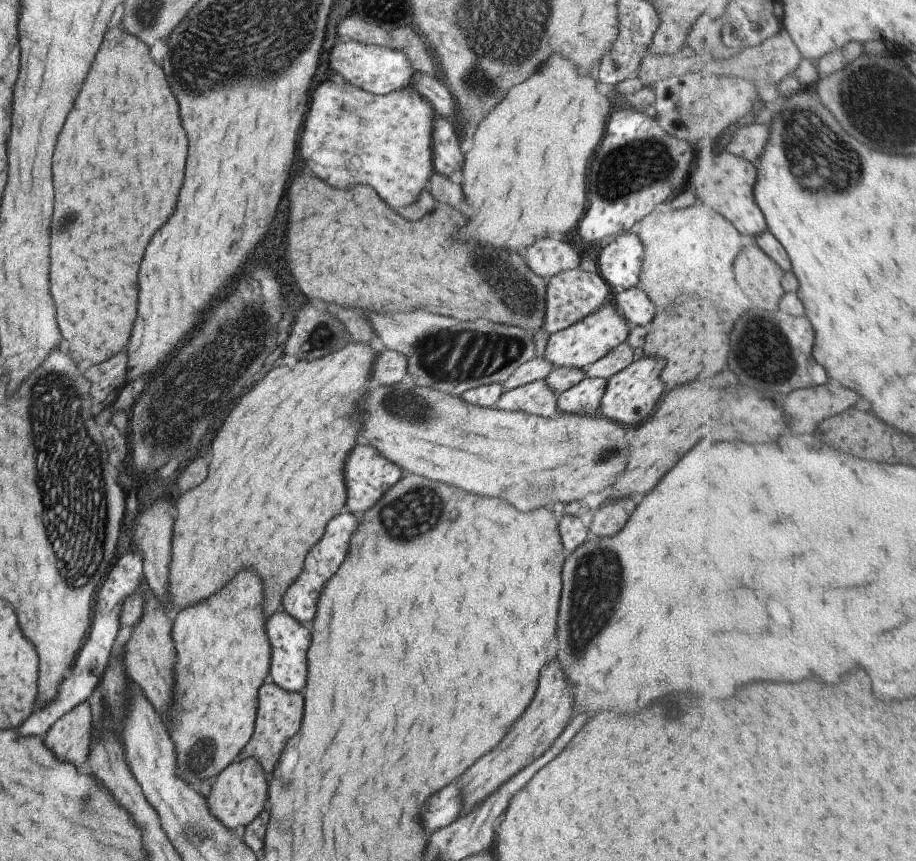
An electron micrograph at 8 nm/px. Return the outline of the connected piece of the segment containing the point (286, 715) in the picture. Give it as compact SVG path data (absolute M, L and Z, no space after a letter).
M265 680L258 688L257 692L257 710L253 722L253 732L249 740L243 745L239 751L239 760L252 758L257 760L263 768L265 774L271 774L275 762L279 760L279 752L285 744L287 738L291 738L301 722L301 714L303 714L303 698L297 692L287 692L283 688L279 688L273 682Z

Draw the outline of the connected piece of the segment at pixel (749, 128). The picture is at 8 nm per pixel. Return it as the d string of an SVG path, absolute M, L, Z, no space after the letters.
M738 124L726 135L722 146L729 152L756 163L762 156L761 152L765 152L769 136L770 124Z

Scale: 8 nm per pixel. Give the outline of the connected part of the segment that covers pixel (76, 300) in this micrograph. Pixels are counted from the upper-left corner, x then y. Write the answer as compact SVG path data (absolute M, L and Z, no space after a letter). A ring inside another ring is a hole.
M117 24L103 36L89 74L67 116L67 124L63 124L63 132L57 136L51 163L55 236L51 236L49 292L55 300L61 338L67 342L69 352L75 352L81 362L87 362L87 367L99 366L117 354L129 338L137 304L137 266L151 234L173 210L183 180L185 154L187 136L161 66L151 60L149 50L141 40L127 34L123 26ZM101 246L109 246L111 254L99 254Z

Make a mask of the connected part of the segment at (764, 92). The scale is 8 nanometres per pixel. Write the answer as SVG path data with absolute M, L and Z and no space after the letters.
M785 27L783 30L779 32L779 36L771 36L772 40L763 40L763 44L756 44L755 48L747 48L747 52L739 52L739 56L731 56L731 60L724 66L729 75L751 81L757 88L761 100L769 106L773 106L779 99L780 81L794 74L804 58Z

